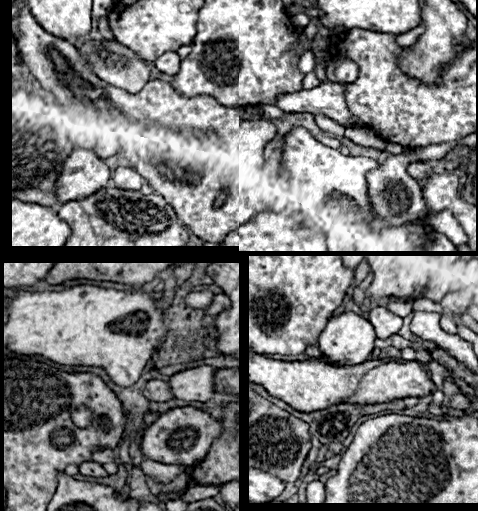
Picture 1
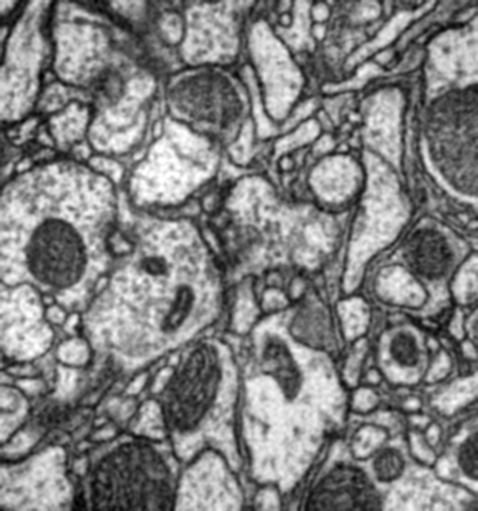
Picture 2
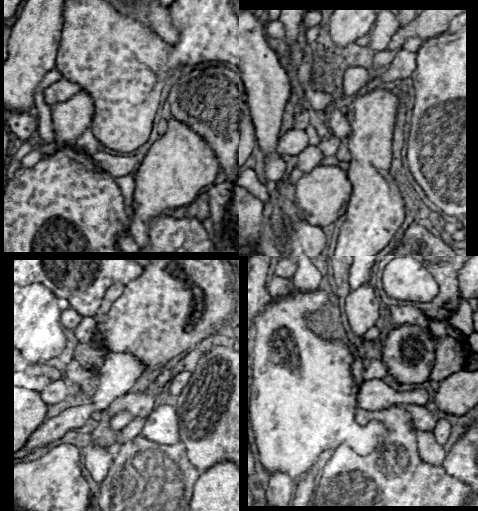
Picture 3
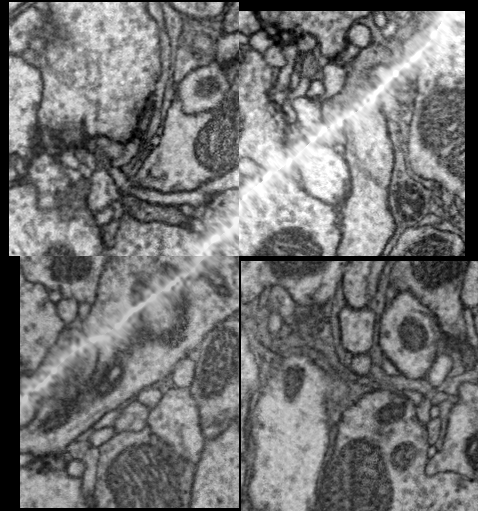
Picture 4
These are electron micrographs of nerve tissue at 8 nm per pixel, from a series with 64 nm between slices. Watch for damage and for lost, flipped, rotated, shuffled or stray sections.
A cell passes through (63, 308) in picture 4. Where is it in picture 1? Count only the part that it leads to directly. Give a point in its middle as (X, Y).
(169, 63)

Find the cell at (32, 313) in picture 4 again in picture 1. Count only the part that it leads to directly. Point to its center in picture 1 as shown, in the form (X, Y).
(151, 25)

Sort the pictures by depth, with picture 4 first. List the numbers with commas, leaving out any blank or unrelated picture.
4, 1, 2, 3

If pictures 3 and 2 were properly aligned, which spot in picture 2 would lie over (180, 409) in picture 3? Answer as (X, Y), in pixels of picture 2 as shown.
(166, 405)

